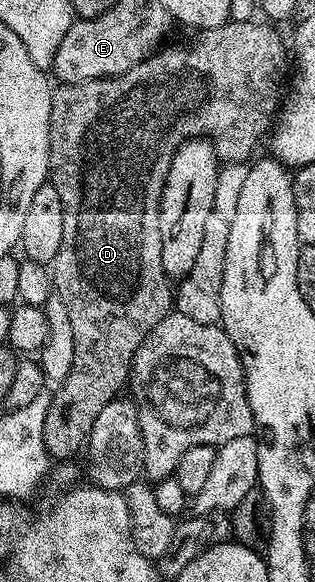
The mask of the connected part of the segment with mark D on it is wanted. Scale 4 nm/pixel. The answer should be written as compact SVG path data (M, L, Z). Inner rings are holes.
M250 19L231 21L220 25L216 29L201 32L190 43L190 47L172 47L159 50L150 58L132 65L119 75L107 79L93 79L79 83L59 82L50 93L50 173L48 182L54 186L56 193L60 193L60 205L64 205L64 241L60 241L60 253L56 253L52 264L52 287L64 301L68 309L68 317L72 321L72 337L76 341L76 353L72 357L72 369L62 383L57 384L56 390L50 395L48 417L44 417L44 445L51 460L70 461L75 458L78 450L87 446L92 425L96 425L96 416L104 410L104 405L112 401L119 394L118 391L127 386L130 377L130 367L134 364L136 349L148 337L154 326L172 311L172 283L164 273L164 261L160 257L160 201L162 190L168 177L168 169L172 165L172 157L178 152L181 143L188 139L209 139L214 152L223 164L246 163L249 155L258 147L258 142L271 130L277 116L280 100L284 95L284 80L288 75L288 47L282 44L278 36L277 26L269 22L253 23Z

